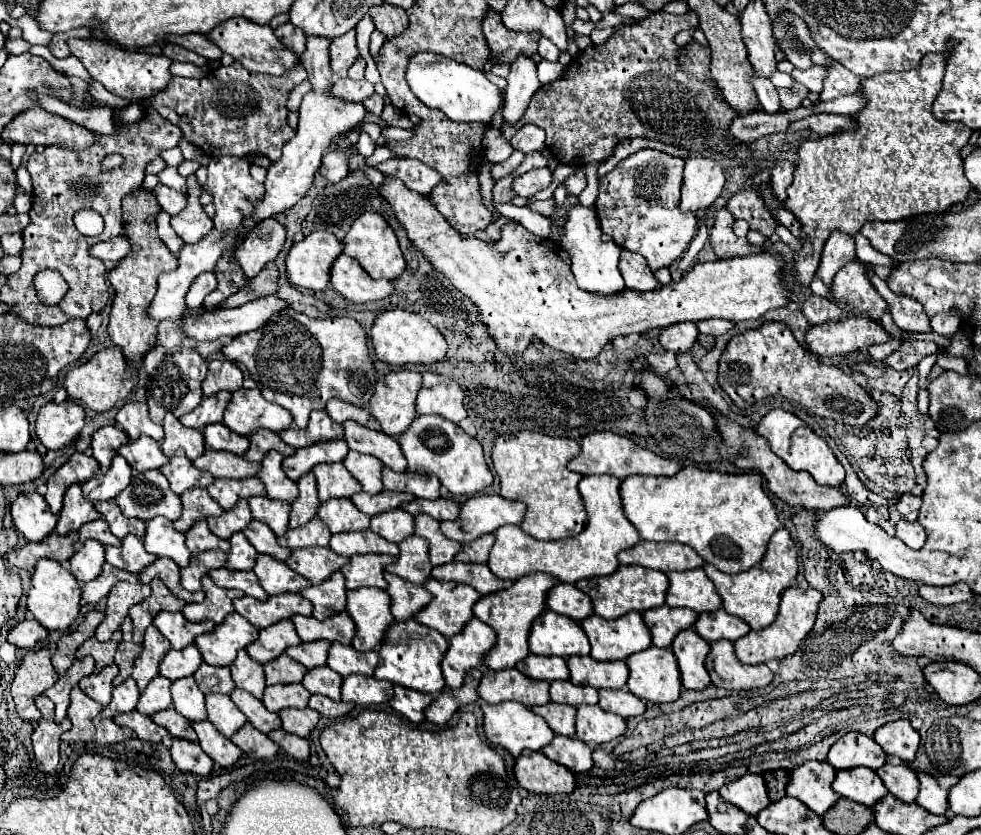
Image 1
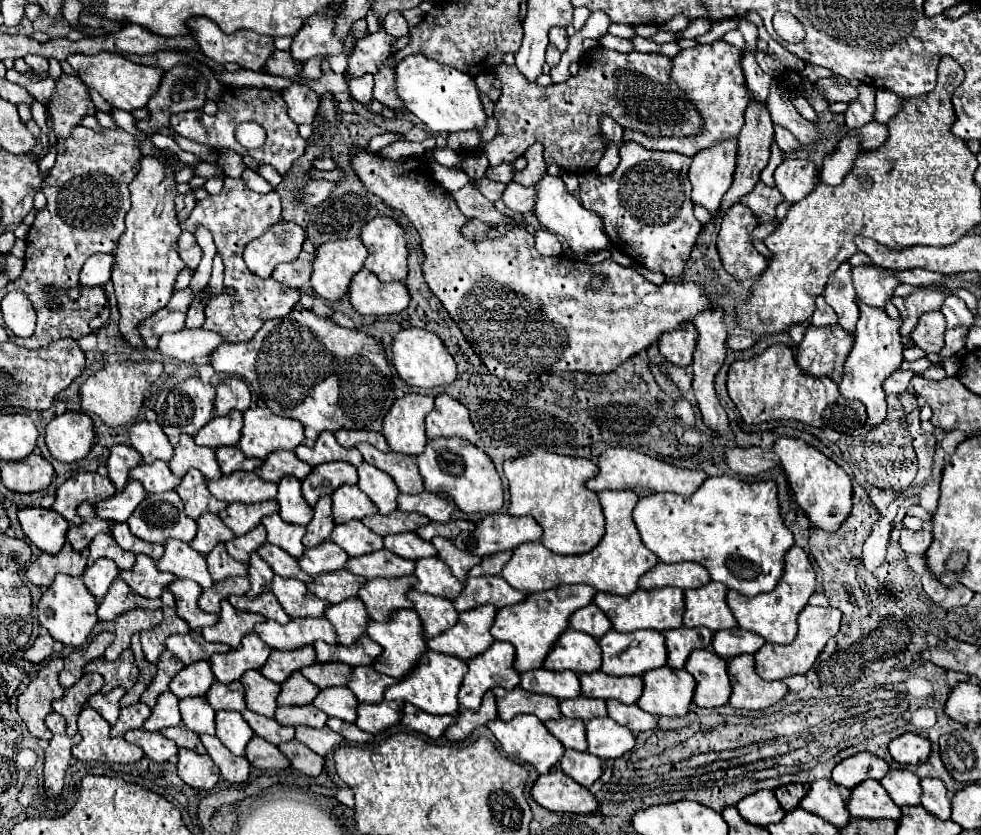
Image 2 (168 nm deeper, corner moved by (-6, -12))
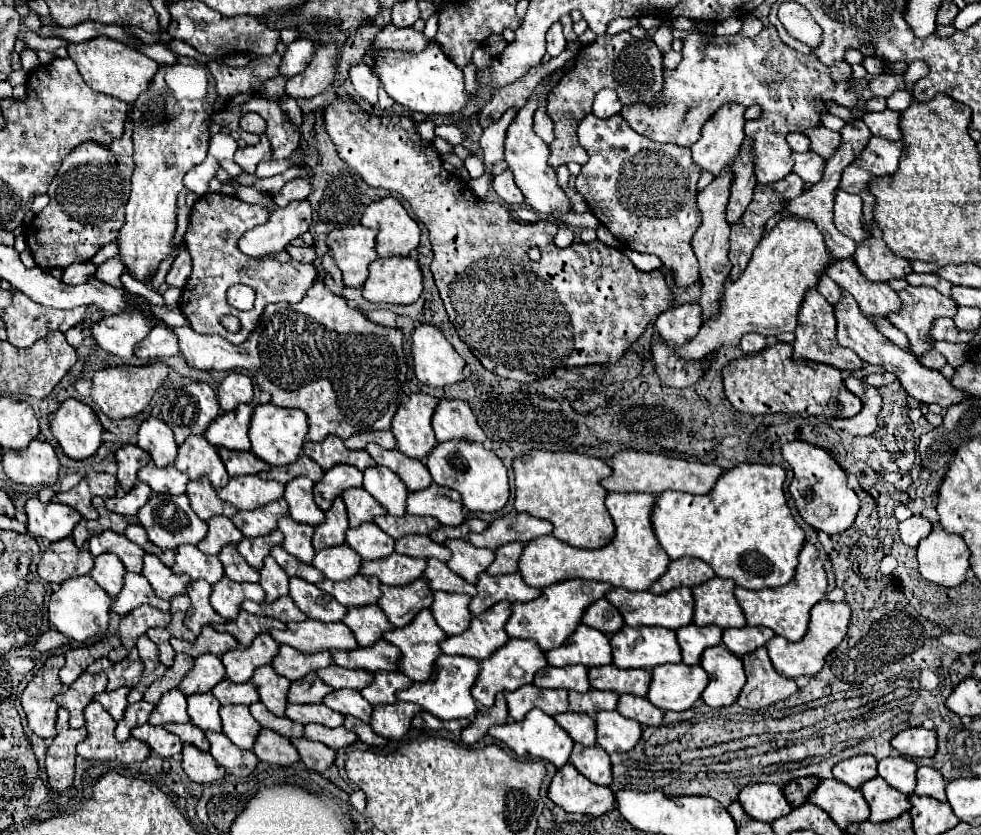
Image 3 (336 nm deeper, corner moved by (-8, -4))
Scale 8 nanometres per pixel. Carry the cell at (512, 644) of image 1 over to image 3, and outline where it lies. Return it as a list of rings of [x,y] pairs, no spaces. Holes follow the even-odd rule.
[[[566,579],[566,581],[558,581],[554,585],[548,585],[542,589],[540,597],[528,603],[512,603],[512,615],[506,623],[506,633],[510,637],[520,637],[520,639],[532,639],[538,643],[538,647],[542,651],[550,651],[554,647],[560,647],[568,635],[578,627],[582,613],[586,611],[586,607],[594,601],[598,601],[600,597],[604,597],[604,593],[610,589],[608,583],[602,581],[584,581],[584,579]],[[590,587],[590,593],[584,593],[582,589]]]

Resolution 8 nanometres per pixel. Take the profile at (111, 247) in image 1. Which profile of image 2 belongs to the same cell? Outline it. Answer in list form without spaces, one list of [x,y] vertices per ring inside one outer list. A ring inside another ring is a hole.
[[[96,253],[92,255],[80,271],[80,285],[82,287],[96,287],[110,281],[110,271],[114,265],[112,253]]]

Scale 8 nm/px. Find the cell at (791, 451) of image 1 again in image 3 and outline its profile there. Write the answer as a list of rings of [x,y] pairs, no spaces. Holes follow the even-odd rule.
[[[790,441],[782,447],[782,457],[788,461],[788,465],[794,471],[794,479],[790,483],[792,499],[798,507],[798,513],[802,519],[812,525],[814,529],[820,529],[828,535],[846,531],[858,513],[860,501],[856,493],[848,487],[848,475],[846,471],[822,449],[816,445],[810,445],[806,441]]]

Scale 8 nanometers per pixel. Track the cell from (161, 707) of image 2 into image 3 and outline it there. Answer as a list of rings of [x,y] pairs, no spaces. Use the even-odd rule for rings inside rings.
[[[170,689],[162,695],[160,703],[154,707],[148,723],[150,725],[166,725],[166,723],[188,723],[190,717],[186,713],[186,697],[178,689]]]

